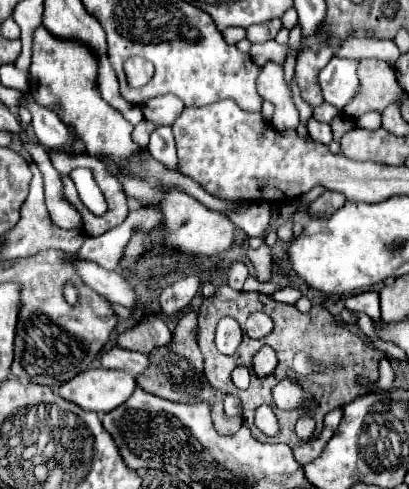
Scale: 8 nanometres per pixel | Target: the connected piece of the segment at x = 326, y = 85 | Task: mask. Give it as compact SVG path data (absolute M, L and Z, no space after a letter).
M332 57L330 63L318 75L324 101L332 103L336 109L342 111L352 101L352 97L358 95L360 81L356 69L358 69L358 59Z

